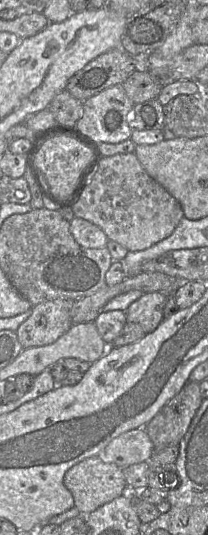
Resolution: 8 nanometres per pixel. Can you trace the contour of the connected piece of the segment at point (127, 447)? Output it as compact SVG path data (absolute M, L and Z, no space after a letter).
M144 428L127 431L114 438L99 452L98 458L105 463L125 468L134 464L148 462L154 450Z

